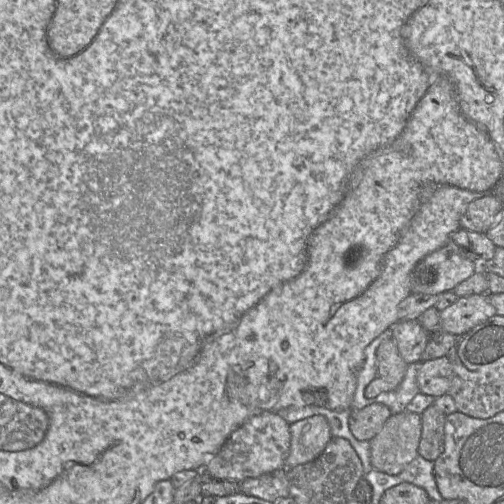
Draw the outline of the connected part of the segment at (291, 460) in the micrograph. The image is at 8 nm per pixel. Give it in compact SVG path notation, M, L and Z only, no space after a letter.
M314 415L290 424L290 449L284 469L315 460L331 438L330 425L324 416Z

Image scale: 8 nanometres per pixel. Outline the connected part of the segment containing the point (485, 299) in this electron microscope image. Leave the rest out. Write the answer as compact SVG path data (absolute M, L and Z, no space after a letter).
M475 294L457 300L440 312L440 330L455 336L461 336L478 324L486 321L496 314L496 310L489 300L490 294Z

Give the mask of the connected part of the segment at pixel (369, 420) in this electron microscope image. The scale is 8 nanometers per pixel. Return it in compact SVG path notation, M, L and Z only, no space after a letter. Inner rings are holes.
M373 403L351 412L348 424L352 435L359 441L371 441L391 416L387 406Z

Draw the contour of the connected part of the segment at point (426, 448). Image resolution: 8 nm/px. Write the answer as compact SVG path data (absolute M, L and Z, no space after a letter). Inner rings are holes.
M432 404L420 417L422 429L417 451L424 459L434 462L444 450L446 415Z

